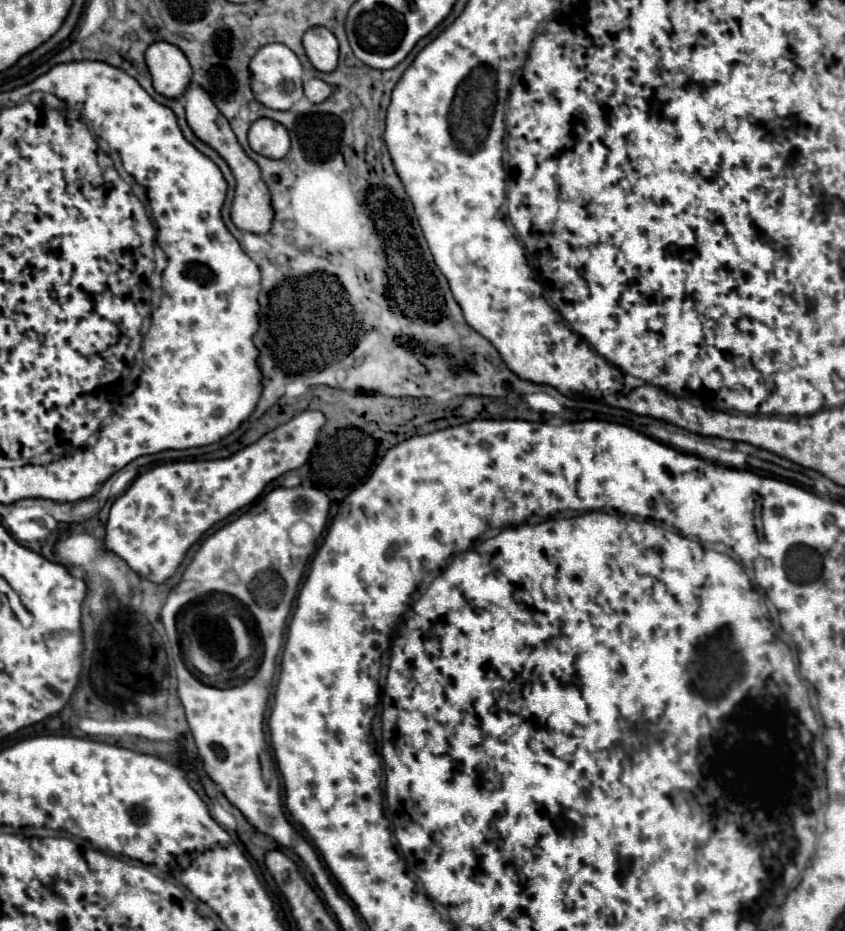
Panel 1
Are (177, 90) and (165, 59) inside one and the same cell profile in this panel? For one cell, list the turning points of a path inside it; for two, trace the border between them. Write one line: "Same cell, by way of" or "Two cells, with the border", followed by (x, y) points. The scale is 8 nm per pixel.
Same cell, by way of (176, 75)

